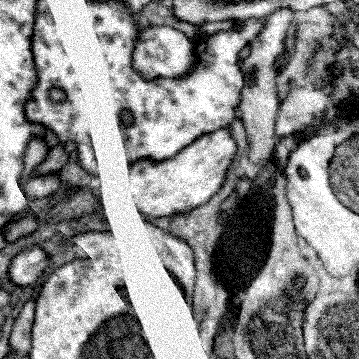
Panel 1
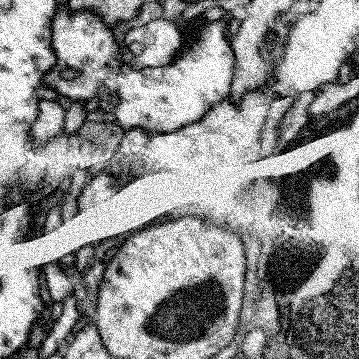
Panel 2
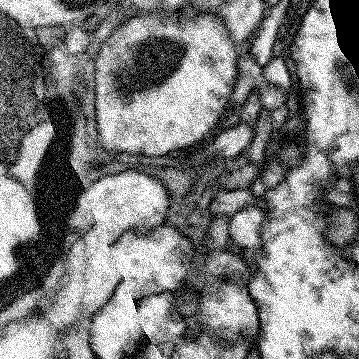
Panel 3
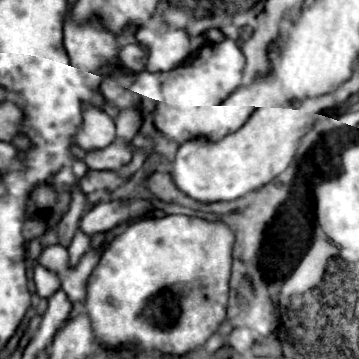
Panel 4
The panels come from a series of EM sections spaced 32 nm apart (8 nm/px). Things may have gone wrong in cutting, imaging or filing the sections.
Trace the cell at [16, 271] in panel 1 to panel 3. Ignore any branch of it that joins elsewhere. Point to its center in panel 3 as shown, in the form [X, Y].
[230, 143]

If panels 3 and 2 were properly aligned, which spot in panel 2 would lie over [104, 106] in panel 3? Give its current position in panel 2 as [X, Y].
[236, 279]

